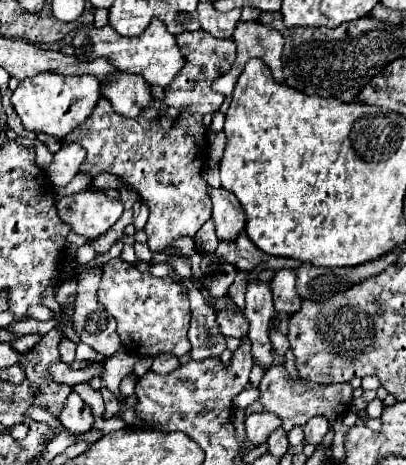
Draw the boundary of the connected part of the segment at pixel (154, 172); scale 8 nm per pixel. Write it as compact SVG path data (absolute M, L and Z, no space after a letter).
M205 30L181 32L181 34L177 34L177 44L179 44L179 48L181 48L181 54L185 56L185 66L183 66L181 72L175 76L175 80L165 88L165 100L161 100L161 102L155 100L155 102L153 102L149 108L145 108L137 118L125 118L125 116L121 116L121 114L117 114L117 112L113 110L113 106L111 106L111 102L109 102L107 98L101 98L101 100L97 102L97 106L93 108L91 116L89 116L79 128L75 128L75 132L71 132L71 136L67 136L67 140L61 140L63 144L67 144L67 142L79 142L79 144L87 150L87 158L85 158L85 162L81 164L81 172L87 172L89 176L97 176L97 174L101 174L101 172L117 174L125 184L129 184L133 190L137 190L137 194L147 202L147 206L149 206L149 220L147 220L147 224L145 224L145 232L147 232L147 238L149 238L147 244L149 244L149 248L151 248L153 252L165 250L167 244L171 244L171 242L173 242L175 238L179 238L179 236L195 236L197 230L211 218L211 200L209 200L209 196L207 196L207 182L205 182L203 176L201 176L203 166L205 166L205 162L207 162L207 148L209 148L209 146L207 146L207 138L205 138L205 126L203 126L201 120L203 120L205 114L217 110L217 108L223 104L225 96L219 94L219 92L215 92L215 90L211 88L211 82L213 82L217 76L225 74L225 72L231 68L233 60L235 60L235 42L233 42L233 40L219 40L219 38L211 36L211 34L207 34Z

